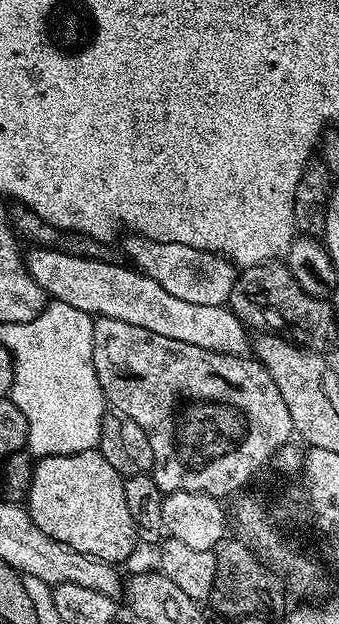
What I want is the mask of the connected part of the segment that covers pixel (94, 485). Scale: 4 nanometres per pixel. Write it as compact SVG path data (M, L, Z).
M98 449L41 458L35 462L31 487L25 499L25 509L29 512L33 524L37 524L37 528L41 528L45 536L85 556L120 564L119 562L125 561L134 552L135 546L137 547L137 531L133 516L129 512L129 503L125 501L124 481L124 475L119 474L117 468L113 468L113 464L109 464L109 460L99 454Z

